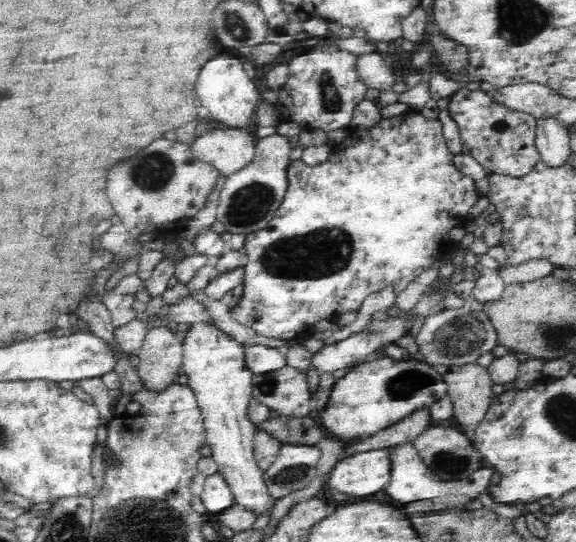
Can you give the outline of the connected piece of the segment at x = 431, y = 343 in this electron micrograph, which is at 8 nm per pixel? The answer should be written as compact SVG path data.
M467 304L461 309L446 309L427 317L415 337L423 362L431 366L459 366L477 359L499 345L499 334L483 311L471 311Z

